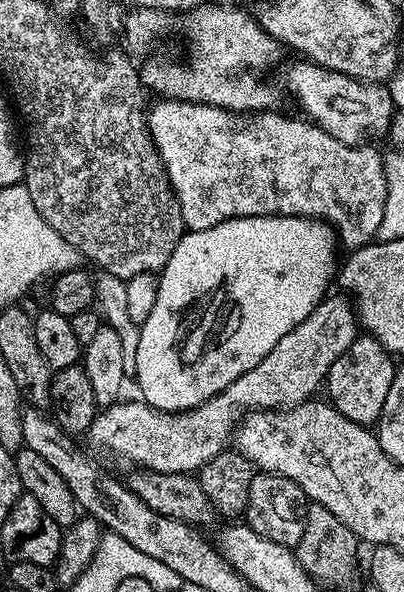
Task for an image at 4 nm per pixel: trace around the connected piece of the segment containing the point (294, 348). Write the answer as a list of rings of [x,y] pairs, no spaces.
[[[330,294],[326,297],[323,297],[322,301],[317,304],[314,310],[312,310],[312,313],[308,314],[308,317],[304,318],[304,320],[293,327],[292,330],[288,332],[288,334],[284,334],[284,337],[280,338],[280,341],[276,342],[276,346],[272,348],[271,353],[269,353],[266,358],[264,358],[264,361],[254,366],[252,370],[250,370],[247,374],[242,375],[240,378],[236,378],[236,380],[230,383],[224,391],[206,400],[199,407],[190,408],[188,411],[184,412],[171,413],[158,411],[154,407],[150,407],[145,404],[145,401],[142,400],[136,400],[136,402],[125,402],[125,400],[120,400],[117,404],[107,405],[102,411],[99,411],[99,413],[94,416],[92,426],[90,426],[88,432],[85,433],[85,440],[88,440],[88,444],[92,449],[106,450],[112,454],[123,456],[124,459],[134,463],[135,467],[144,469],[145,471],[156,473],[185,472],[187,474],[192,474],[196,471],[199,471],[203,467],[203,465],[214,458],[216,454],[227,449],[227,446],[229,445],[227,444],[227,442],[229,438],[231,441],[236,428],[236,420],[233,420],[232,414],[240,416],[247,411],[267,411],[277,410],[279,408],[292,408],[298,404],[302,404],[305,400],[311,399],[317,393],[315,392],[317,388],[319,391],[319,388],[323,385],[323,382],[326,379],[327,373],[329,373],[331,370],[332,364],[336,362],[338,358],[340,358],[340,355],[344,354],[344,352],[348,350],[348,347],[351,346],[352,342],[360,332],[360,328],[357,323],[357,313],[353,308],[353,303],[345,295],[337,295],[338,296],[333,296],[333,294]]]

